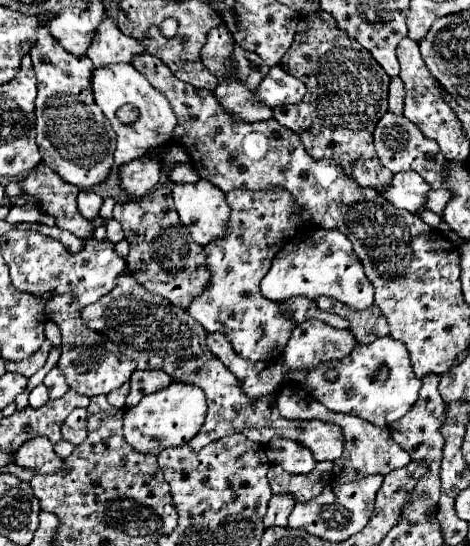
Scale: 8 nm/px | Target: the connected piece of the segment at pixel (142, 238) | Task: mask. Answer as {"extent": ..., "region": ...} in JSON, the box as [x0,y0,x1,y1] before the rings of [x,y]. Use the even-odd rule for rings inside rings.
{"extent":[118,181,208,309],"region":[[[172,181],[158,185],[146,197],[128,201],[120,207],[118,221],[124,227],[124,239],[130,243],[128,269],[152,293],[166,297],[172,305],[188,309],[192,299],[208,285],[208,271],[204,269],[204,249],[190,241],[188,229],[182,227],[172,203]]]}

